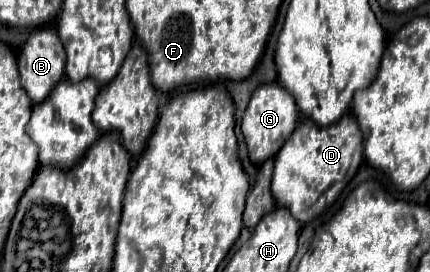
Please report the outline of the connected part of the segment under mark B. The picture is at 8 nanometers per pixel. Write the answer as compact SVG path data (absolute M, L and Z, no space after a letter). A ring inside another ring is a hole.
M53 28L35 30L19 54L21 86L33 100L43 102L65 76L65 50Z

